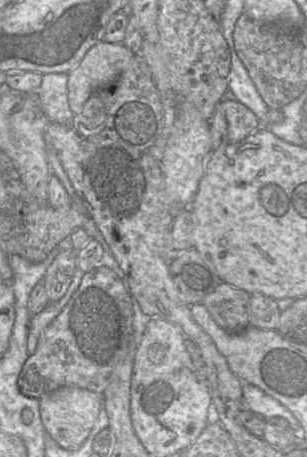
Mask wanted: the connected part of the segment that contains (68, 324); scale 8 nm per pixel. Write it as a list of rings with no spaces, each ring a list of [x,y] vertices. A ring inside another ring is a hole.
[[[100,266],[84,273],[78,288],[41,334],[35,352],[28,356],[18,377],[19,391],[40,399],[62,387],[78,387],[103,394],[117,364],[128,354],[133,337],[133,298],[125,281],[113,269]]]

